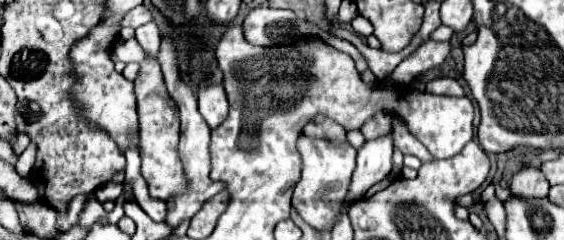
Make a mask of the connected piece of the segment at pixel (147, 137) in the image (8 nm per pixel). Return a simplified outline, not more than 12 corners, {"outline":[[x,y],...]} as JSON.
{"outline":[[136,39],[136,61],[142,177],[154,199],[186,193],[179,112],[162,69]]}

